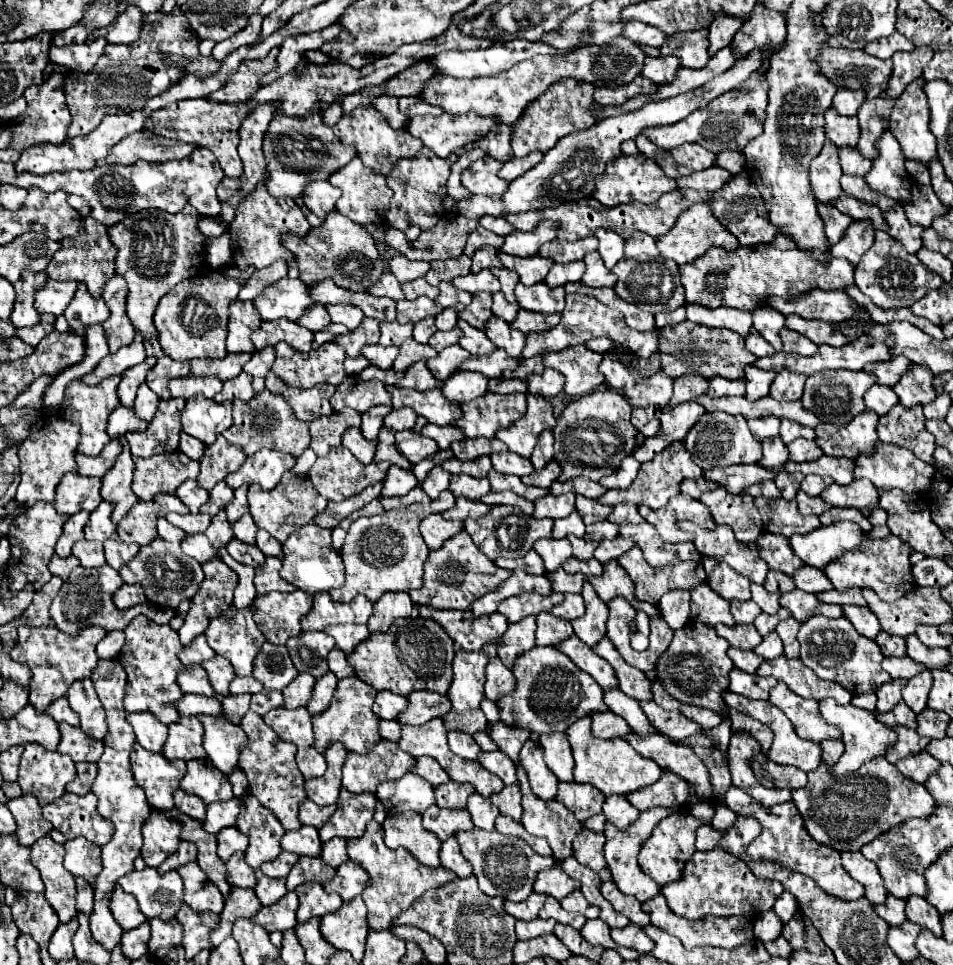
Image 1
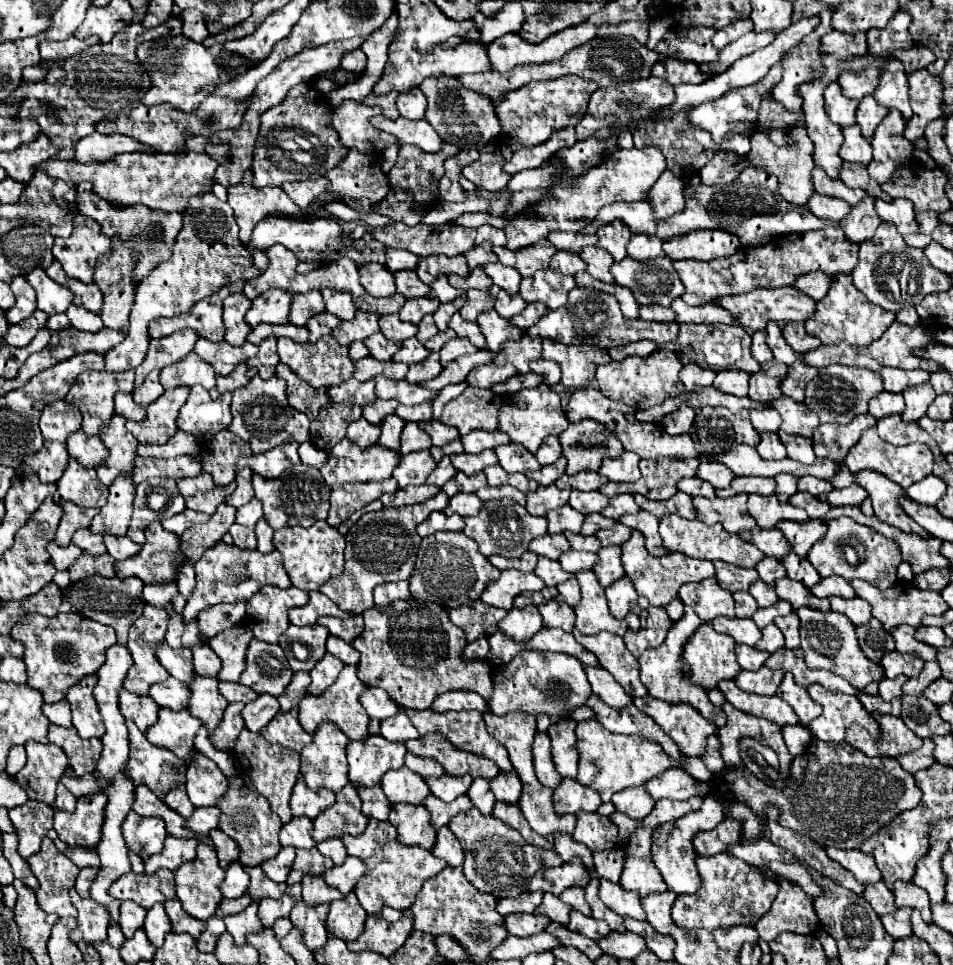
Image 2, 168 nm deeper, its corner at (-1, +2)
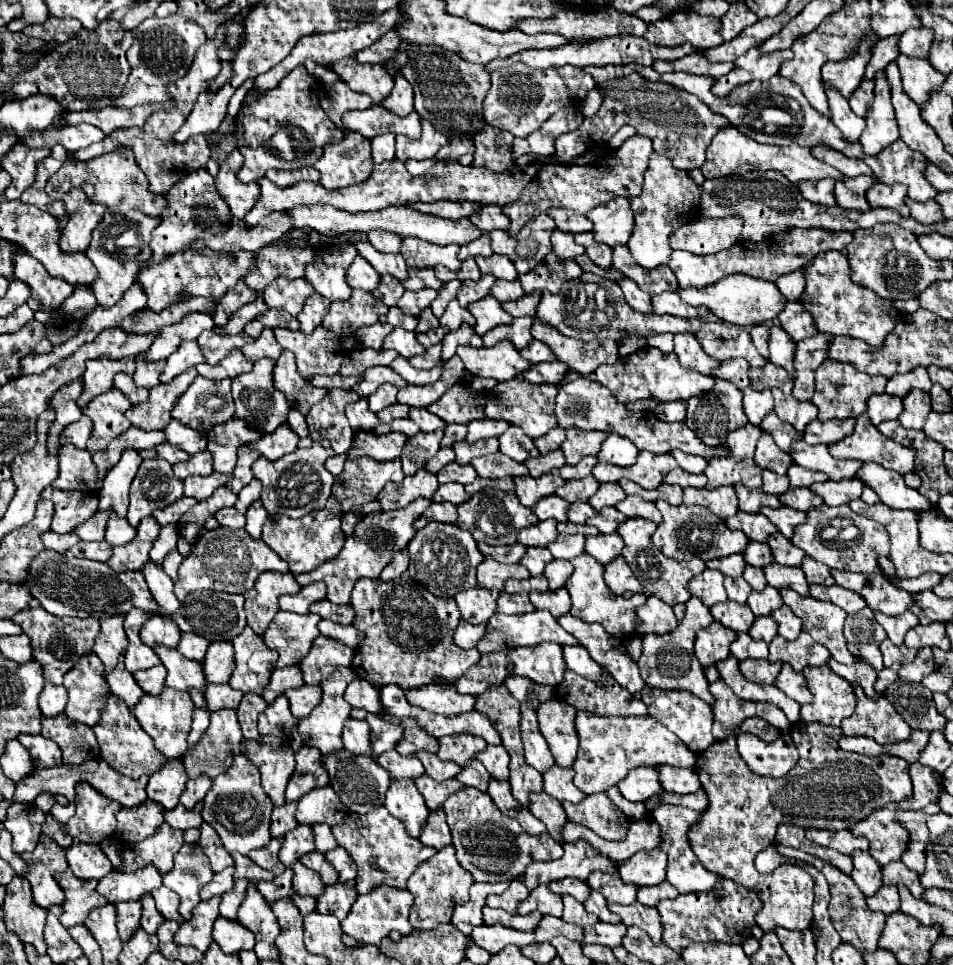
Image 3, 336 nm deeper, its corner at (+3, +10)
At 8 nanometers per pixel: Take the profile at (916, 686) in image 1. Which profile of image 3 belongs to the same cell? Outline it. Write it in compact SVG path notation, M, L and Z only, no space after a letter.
M922 648L918 650L918 656L914 662L904 664L898 672L898 676L906 682L922 682L922 678L926 678L928 674L932 674L936 670L934 666L934 656L932 656L932 648Z

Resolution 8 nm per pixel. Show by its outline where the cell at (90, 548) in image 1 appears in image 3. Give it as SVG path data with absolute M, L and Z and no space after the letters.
M98 512L94 514L94 518L82 522L80 526L74 528L74 534L80 538L80 540L104 540L104 530L106 530L106 520L108 520L110 514L106 512Z

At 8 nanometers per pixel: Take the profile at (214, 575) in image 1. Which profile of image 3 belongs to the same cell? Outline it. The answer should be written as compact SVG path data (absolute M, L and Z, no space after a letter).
M216 528L216 530L204 530L198 538L198 542L192 546L192 554L184 558L178 570L178 580L174 584L174 594L182 602L190 592L196 590L218 590L218 592L230 592L230 594L244 594L254 586L256 578L262 572L288 572L288 566L266 542L250 538L246 530L234 530L234 528Z

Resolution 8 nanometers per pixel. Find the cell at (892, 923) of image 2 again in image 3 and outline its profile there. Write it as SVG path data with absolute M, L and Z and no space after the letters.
M882 886L882 890L874 898L866 898L870 910L878 910L886 916L900 910L900 896L896 886Z

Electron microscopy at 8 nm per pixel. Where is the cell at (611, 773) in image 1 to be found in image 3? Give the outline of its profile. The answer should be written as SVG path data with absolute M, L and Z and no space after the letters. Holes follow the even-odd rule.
M580 710L576 714L576 732L580 738L578 756L574 762L574 784L584 794L606 792L610 786L616 786L632 768L638 766L678 766L694 768L698 756L688 750L682 740L662 726L652 716L648 718L606 718ZM648 760L684 760L684 762L648 762Z

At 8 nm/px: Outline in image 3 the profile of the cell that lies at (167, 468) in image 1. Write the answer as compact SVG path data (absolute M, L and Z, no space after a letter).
M162 444L162 446L156 446L152 450L140 450L138 452L142 460L150 460L150 458L164 458L168 460L170 464L178 464L178 462L186 462L190 460L190 456L186 452L182 452L180 448L172 446L172 444Z

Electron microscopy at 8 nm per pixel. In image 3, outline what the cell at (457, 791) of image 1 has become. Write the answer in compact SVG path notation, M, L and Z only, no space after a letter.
M416 754L416 756L418 756L418 758L420 758L420 762L424 764L426 774L428 774L430 778L434 778L434 780L438 780L438 782L446 780L446 778L444 778L444 770L442 770L444 762L440 762L434 754Z

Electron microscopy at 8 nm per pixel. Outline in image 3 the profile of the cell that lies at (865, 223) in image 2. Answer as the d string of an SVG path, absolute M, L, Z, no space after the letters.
M858 176L858 178L842 178L842 182L836 182L834 194L836 202L844 210L870 210L870 204L866 200L866 190L876 180L872 176Z

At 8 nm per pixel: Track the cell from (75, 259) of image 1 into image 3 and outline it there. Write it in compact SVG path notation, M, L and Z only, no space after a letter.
M72 190L68 196L64 196L64 204L70 220L60 234L60 250L66 254L86 252L86 246L90 246L92 230L102 222L104 210L98 204L86 202L80 190Z

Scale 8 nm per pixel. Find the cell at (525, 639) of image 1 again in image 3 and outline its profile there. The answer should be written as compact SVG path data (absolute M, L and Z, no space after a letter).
M502 592L498 598L498 612L502 614L526 614L536 608L528 600L528 594L506 594Z

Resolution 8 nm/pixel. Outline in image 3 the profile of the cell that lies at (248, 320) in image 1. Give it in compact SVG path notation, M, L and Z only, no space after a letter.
M240 280L234 288L230 288L222 298L220 298L220 304L218 304L218 310L214 312L214 324L218 328L226 328L230 316L244 304L250 304L254 298L258 296L258 292L250 290L244 280Z

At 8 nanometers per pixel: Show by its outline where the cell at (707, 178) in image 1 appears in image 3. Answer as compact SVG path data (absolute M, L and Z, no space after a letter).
M728 126L726 130L720 130L712 144L706 150L706 162L700 168L704 178L720 178L726 174L746 174L750 170L776 170L782 172L792 184L800 184L804 180L822 180L822 178L834 178L834 180L842 180L842 174L832 168L826 166L824 162L818 162L810 148L800 148L800 146L768 146L768 144L758 144L752 138L746 138L744 134L740 134L734 126Z

